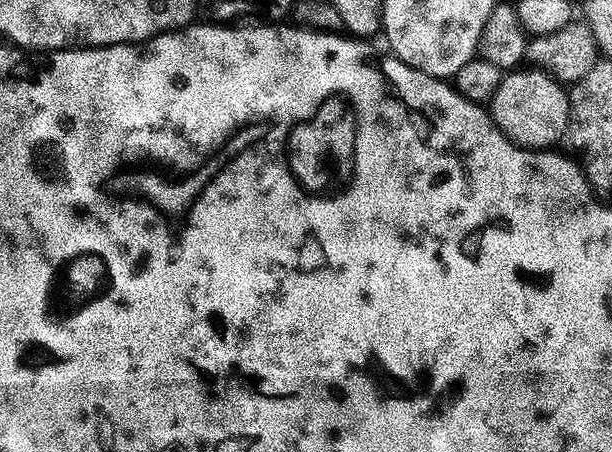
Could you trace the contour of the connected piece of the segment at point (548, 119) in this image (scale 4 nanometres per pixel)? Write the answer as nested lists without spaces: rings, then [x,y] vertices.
[[[525,66],[502,75],[499,90],[495,90],[489,99],[487,111],[494,126],[518,148],[549,150],[556,145],[553,144],[556,140],[558,143],[564,137],[569,124],[569,94],[566,85],[558,83],[546,72]]]

